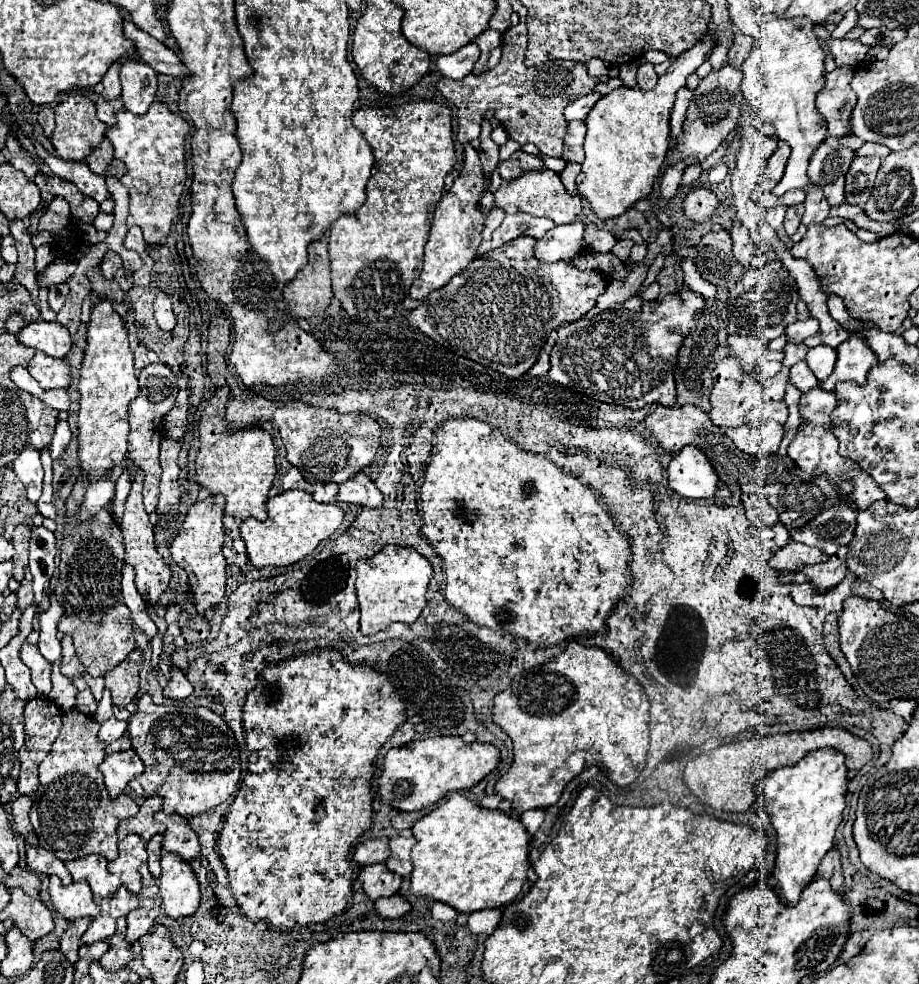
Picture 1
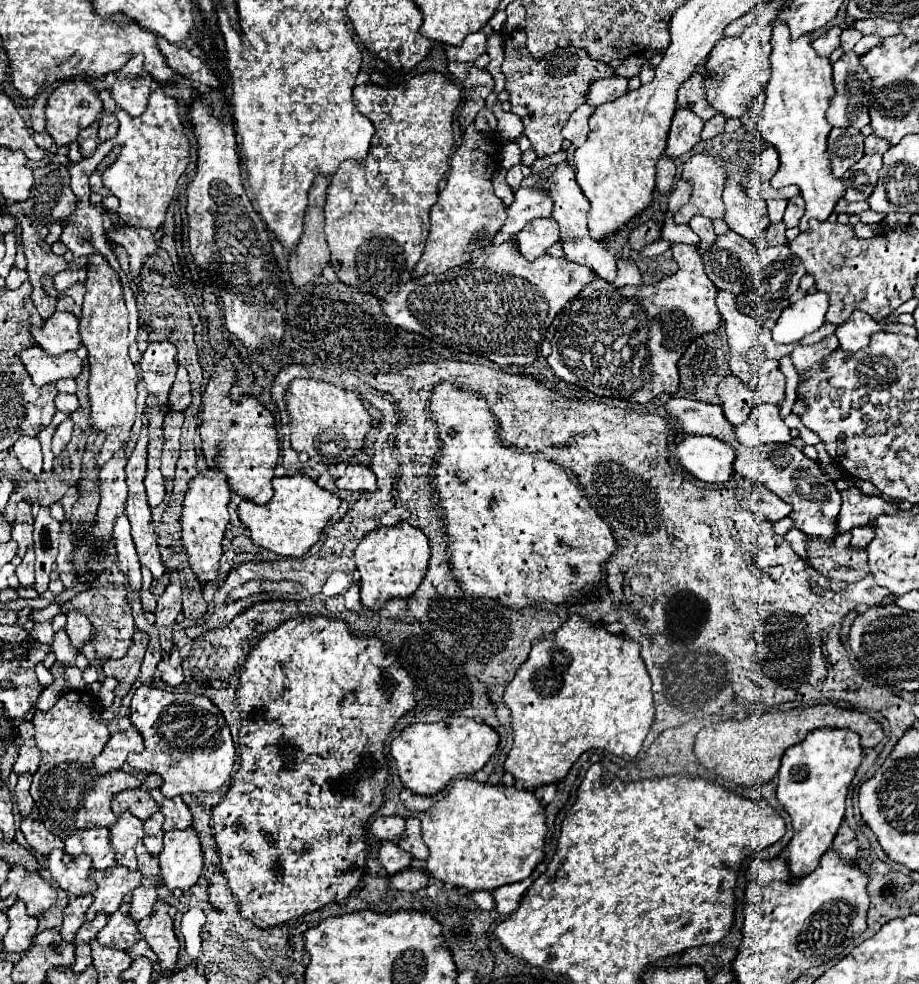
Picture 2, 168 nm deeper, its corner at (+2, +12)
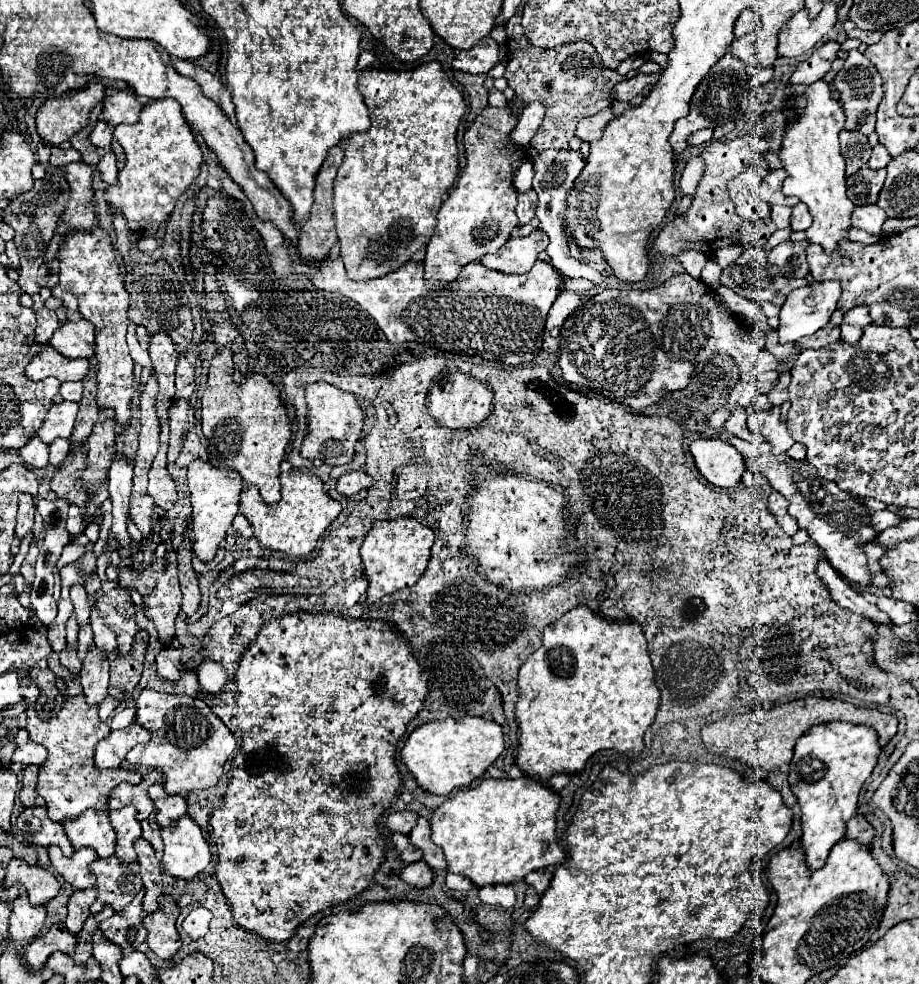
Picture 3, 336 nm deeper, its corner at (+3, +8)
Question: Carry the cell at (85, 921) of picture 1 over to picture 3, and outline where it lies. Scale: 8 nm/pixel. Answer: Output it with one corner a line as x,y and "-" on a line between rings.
85,889
85,891
75,891
69,897
69,905
67,905
69,913
67,913
67,919
65,919
65,925
67,925
69,933
79,935
85,919
91,915
89,905
95,901
95,895
97,895
95,889

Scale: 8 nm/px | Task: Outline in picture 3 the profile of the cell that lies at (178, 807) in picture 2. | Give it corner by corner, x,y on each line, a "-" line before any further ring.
153,783
149,787
149,797
157,807
157,823
159,827
167,827
175,823
183,813
187,813
187,801
181,795
169,795
163,789
163,783

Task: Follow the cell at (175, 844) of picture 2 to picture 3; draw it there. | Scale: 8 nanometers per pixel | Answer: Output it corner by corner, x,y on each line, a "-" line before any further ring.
189,815
161,829
161,837
165,843
161,863
177,879
193,879
211,861
209,843

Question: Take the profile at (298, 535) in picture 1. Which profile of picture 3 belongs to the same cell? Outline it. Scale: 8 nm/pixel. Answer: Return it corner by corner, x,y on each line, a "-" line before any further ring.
311,471
281,473
281,501
269,505
261,499
255,485
247,485
241,493
241,511
255,529
255,537
263,547
283,551
293,557
309,555
329,523
341,513
341,505
323,491
323,481

